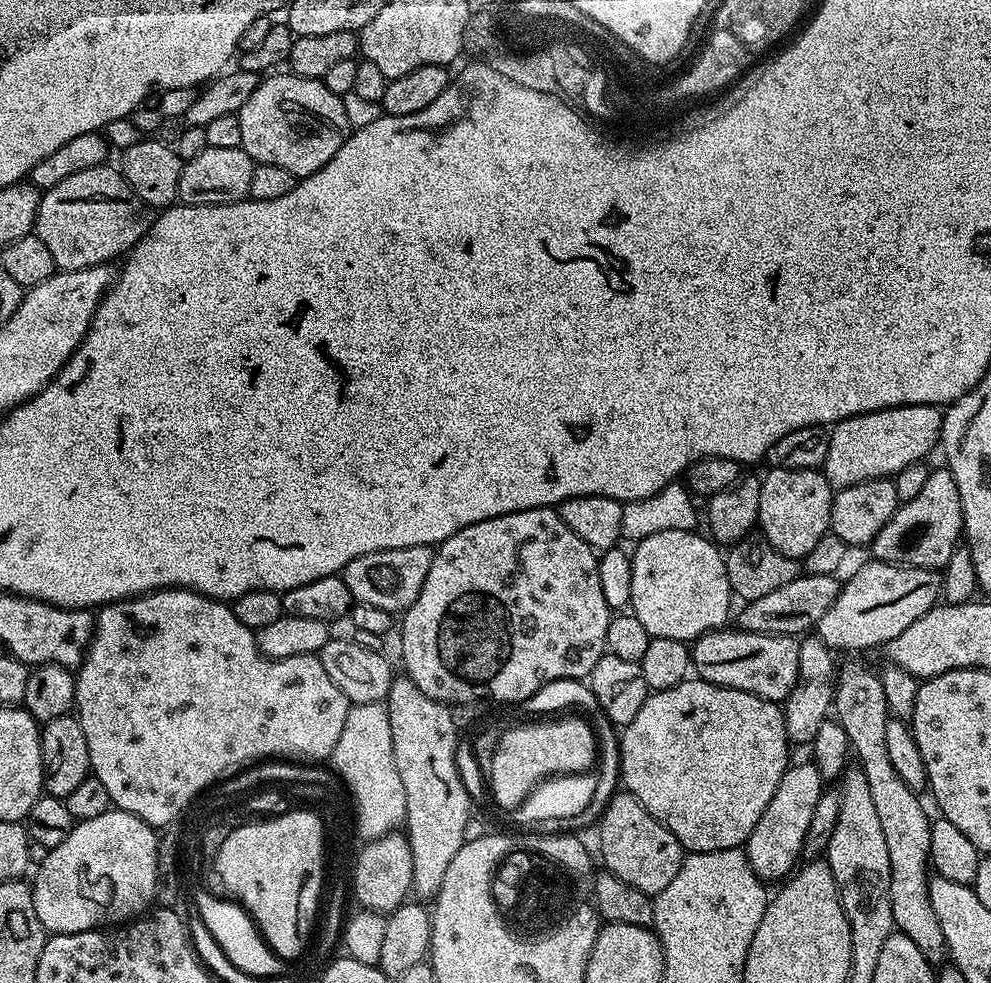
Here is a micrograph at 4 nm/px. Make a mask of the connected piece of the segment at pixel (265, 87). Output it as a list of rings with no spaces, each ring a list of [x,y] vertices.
[[[280,74],[265,75],[254,94],[246,98],[246,106],[242,106],[238,114],[242,122],[240,147],[246,150],[246,154],[250,154],[256,164],[282,166],[282,170],[290,170],[290,174],[303,178],[322,170],[322,166],[326,166],[326,162],[330,162],[330,158],[338,154],[342,142],[350,135],[344,102],[342,97],[327,88],[323,80],[311,80],[291,74],[276,75]]]

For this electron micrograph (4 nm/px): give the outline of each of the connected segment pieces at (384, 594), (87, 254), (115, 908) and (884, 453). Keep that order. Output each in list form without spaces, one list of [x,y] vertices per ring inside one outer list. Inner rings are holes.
[[[427,544],[362,554],[347,564],[342,575],[346,586],[350,586],[350,594],[355,603],[378,606],[378,610],[393,614],[403,614],[418,598],[426,582],[426,574],[430,574],[432,554],[433,549]]]
[[[103,164],[90,170],[78,170],[78,174],[66,178],[66,182],[58,182],[58,186],[47,189],[41,195],[34,235],[46,242],[46,250],[50,250],[50,258],[54,258],[59,271],[86,270],[90,266],[112,264],[131,252],[134,245],[148,233],[153,219],[148,205],[144,204],[142,198],[138,198],[138,194],[134,194],[132,187],[125,182],[124,173]]]
[[[109,810],[98,814],[98,818],[81,820],[70,830],[70,834],[58,846],[47,849],[45,861],[35,869],[36,880],[31,881],[32,901],[34,910],[38,910],[38,918],[42,922],[45,933],[61,936],[62,934],[78,934],[79,932],[94,932],[107,929],[109,926],[120,926],[125,922],[131,922],[141,915],[153,903],[156,894],[156,851],[158,836],[153,825],[148,824],[142,818],[138,818],[129,812]]]
[[[911,404],[910,406],[902,406],[901,408],[883,408],[877,412],[867,412],[866,414],[858,414],[857,416],[851,416],[845,420],[841,420],[839,424],[835,425],[831,429],[828,441],[830,442],[830,450],[826,454],[826,462],[823,466],[823,474],[828,480],[828,483],[832,485],[833,489],[839,490],[842,488],[849,488],[855,484],[861,484],[867,480],[879,480],[881,478],[895,477],[896,473],[902,471],[906,466],[911,464],[921,463],[932,452],[932,447],[937,447],[940,444],[940,427],[944,424],[944,417],[941,409],[935,404]]]

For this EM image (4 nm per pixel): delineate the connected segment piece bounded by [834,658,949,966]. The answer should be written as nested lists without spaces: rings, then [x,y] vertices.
[[[848,658],[844,665],[839,665],[838,671],[834,676],[834,716],[838,723],[842,726],[842,730],[846,730],[846,738],[850,738],[852,743],[852,752],[858,759],[858,767],[866,774],[866,782],[870,786],[870,794],[874,801],[874,807],[876,813],[878,813],[878,819],[882,825],[882,835],[886,837],[886,850],[890,850],[890,910],[894,910],[894,928],[895,931],[906,934],[906,938],[911,938],[914,941],[914,946],[918,946],[918,950],[922,950],[922,954],[933,966],[940,966],[949,959],[948,947],[946,946],[946,938],[942,934],[942,926],[938,922],[938,914],[934,914],[934,906],[930,906],[930,894],[928,893],[928,882],[930,879],[930,861],[928,855],[930,854],[930,830],[932,829],[932,820],[930,816],[924,813],[924,808],[920,805],[921,797],[910,786],[906,786],[906,782],[902,782],[902,778],[898,776],[897,771],[894,770],[893,763],[890,762],[890,754],[886,754],[886,726],[890,719],[890,713],[888,713],[888,696],[884,693],[884,684],[867,668],[864,664],[859,664],[859,659]]]

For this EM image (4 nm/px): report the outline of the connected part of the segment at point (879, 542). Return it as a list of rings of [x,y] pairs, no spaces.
[[[947,467],[929,471],[926,486],[922,486],[918,498],[903,501],[894,518],[882,526],[872,539],[871,555],[890,564],[903,564],[905,568],[943,569],[950,562],[954,550],[961,543],[964,531],[962,498],[958,498],[958,486]]]

